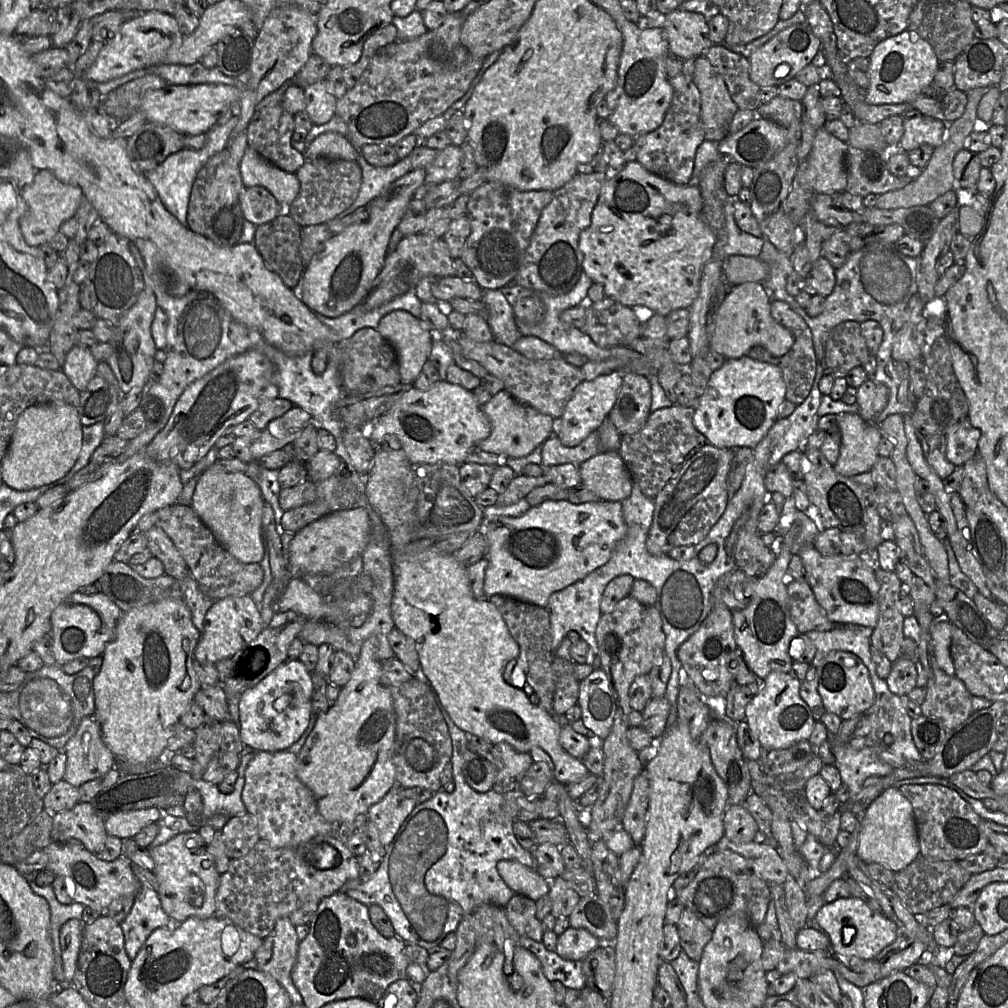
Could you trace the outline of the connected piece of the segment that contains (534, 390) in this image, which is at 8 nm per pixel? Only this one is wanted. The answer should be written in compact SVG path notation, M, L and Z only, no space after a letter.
M463 331L458 332L457 341L463 354L479 362L489 374L502 380L505 390L516 401L553 418L562 416L565 404L573 391L584 381L581 368L568 363L562 354L550 360L531 360L501 343L474 341Z

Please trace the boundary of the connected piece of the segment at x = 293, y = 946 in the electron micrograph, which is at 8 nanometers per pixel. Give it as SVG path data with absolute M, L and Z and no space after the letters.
M289 917L277 920L273 930L255 952L257 969L271 975L289 994L292 1004L303 1004L291 972L297 960L298 936Z

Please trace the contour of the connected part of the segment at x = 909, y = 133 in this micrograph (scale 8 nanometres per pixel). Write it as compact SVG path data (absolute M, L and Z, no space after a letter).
M909 107L903 114L904 133L899 142L899 149L908 153L923 144L940 146L945 137L948 124L942 120L922 114Z

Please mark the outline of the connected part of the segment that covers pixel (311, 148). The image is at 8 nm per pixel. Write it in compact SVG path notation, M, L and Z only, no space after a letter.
M337 132L320 134L306 148L303 154L306 160L325 157L329 159L357 161L358 158L358 150L350 140Z

